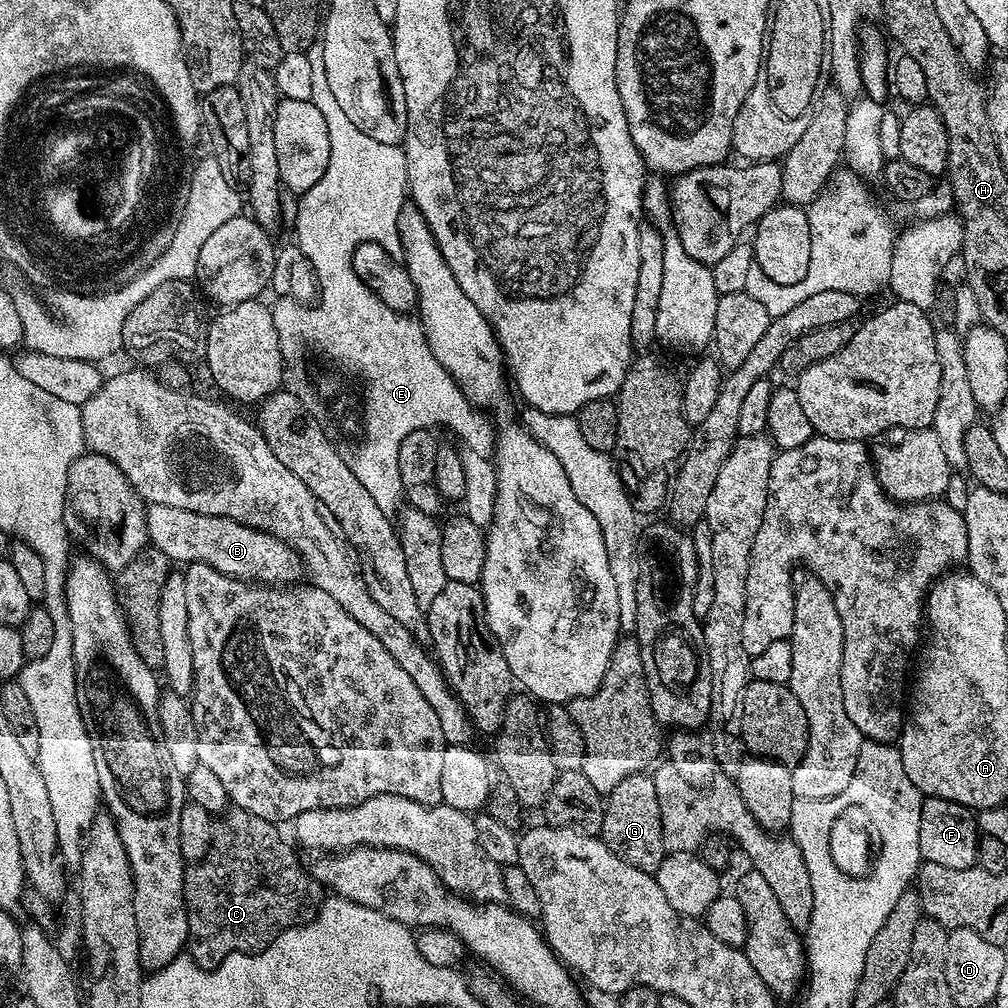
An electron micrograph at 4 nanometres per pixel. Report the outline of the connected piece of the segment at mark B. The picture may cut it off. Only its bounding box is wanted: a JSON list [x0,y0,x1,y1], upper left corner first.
[146,504,302,582]

